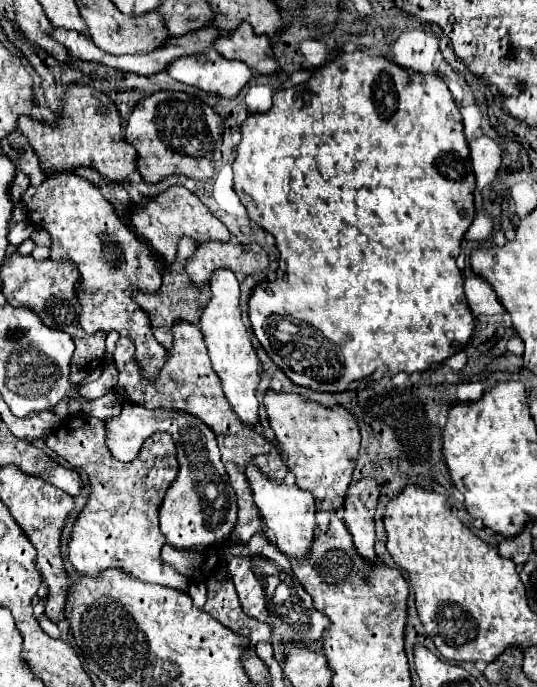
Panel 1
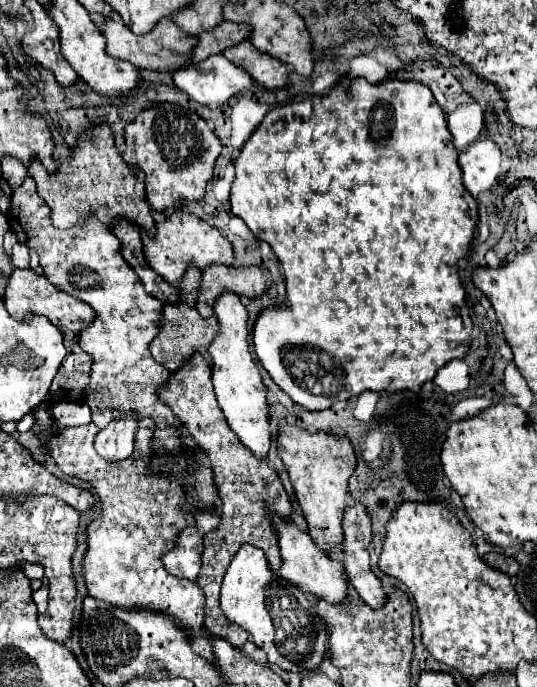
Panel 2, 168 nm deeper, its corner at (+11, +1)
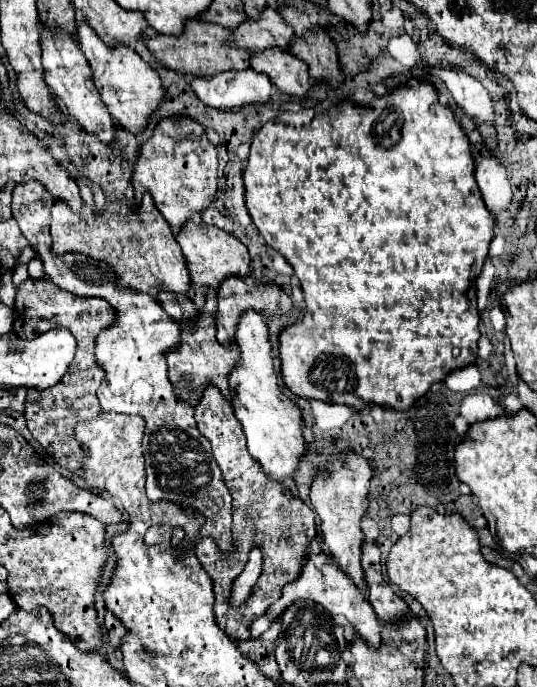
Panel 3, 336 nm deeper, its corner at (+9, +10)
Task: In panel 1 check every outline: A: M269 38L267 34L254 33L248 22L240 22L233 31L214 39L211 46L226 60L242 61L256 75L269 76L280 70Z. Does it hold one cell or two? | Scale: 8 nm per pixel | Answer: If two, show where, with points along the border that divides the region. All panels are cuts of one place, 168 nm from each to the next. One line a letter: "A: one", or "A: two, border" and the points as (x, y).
A: one

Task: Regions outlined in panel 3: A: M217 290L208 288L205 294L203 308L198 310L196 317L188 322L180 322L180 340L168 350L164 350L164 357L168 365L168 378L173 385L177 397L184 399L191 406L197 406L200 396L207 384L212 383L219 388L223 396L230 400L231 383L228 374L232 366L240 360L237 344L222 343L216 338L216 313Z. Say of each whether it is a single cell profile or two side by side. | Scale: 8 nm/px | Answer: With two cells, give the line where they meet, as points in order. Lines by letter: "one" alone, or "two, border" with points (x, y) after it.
A: one

